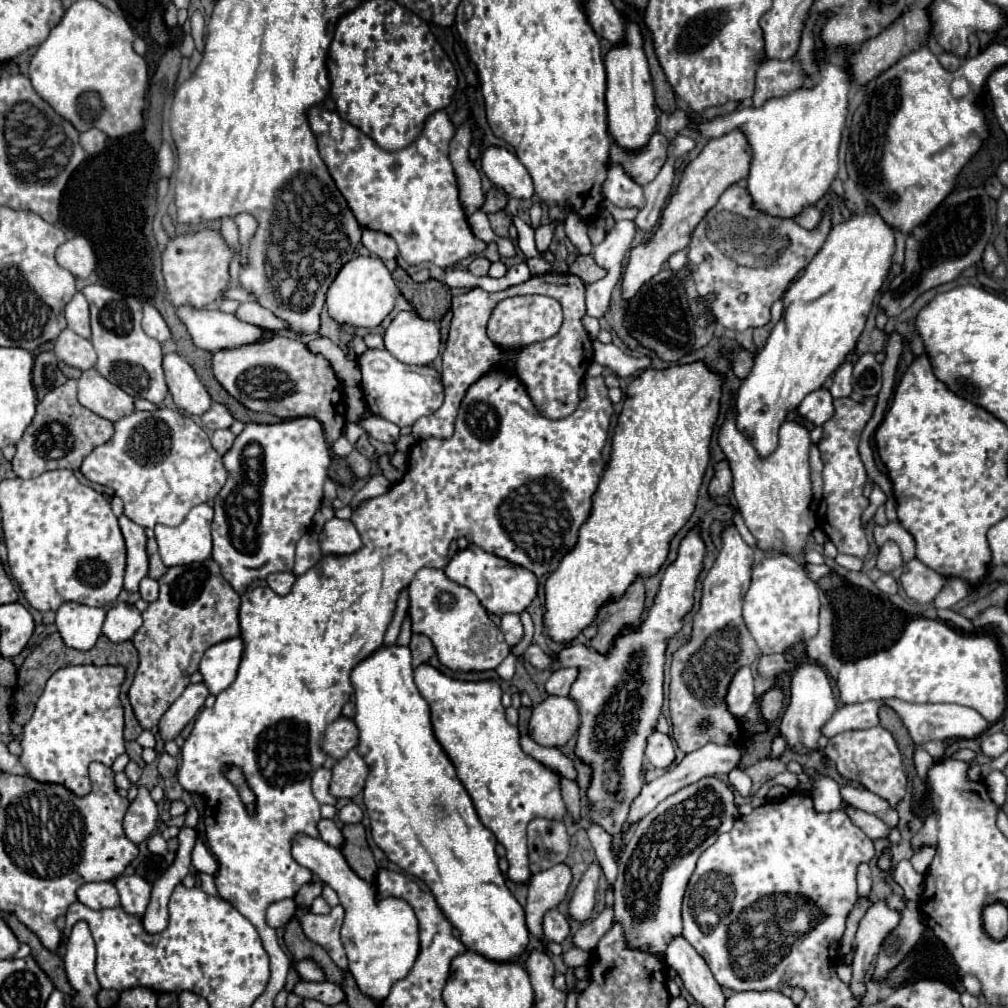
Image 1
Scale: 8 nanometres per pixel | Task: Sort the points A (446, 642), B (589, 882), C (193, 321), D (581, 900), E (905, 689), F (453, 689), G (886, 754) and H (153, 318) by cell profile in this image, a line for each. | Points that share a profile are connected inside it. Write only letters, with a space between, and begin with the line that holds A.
A
B D
C
E
F
G
H

